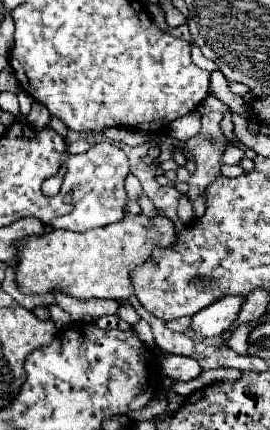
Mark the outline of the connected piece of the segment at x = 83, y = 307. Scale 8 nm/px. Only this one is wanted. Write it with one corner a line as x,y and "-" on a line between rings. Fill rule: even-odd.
54,292
56,302
64,308
76,322
96,322
100,316
116,314
118,306
114,300
74,300
72,296
62,296
62,292

